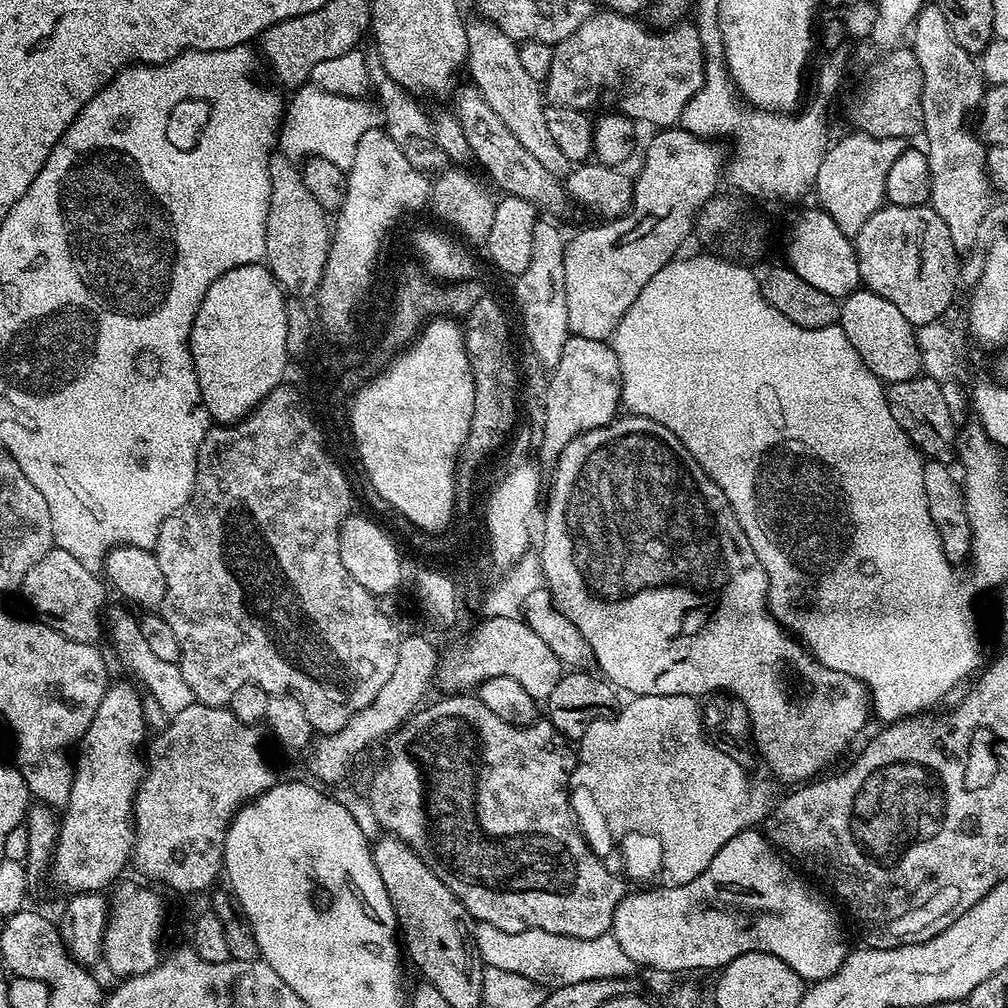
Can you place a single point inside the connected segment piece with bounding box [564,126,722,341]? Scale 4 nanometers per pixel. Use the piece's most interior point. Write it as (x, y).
(605, 268)

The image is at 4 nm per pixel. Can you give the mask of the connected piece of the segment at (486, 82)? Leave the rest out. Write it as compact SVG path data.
M483 18L469 19L466 24L466 38L468 39L468 59L466 72L470 75L471 83L484 95L486 102L498 113L498 118L506 122L506 127L518 142L525 148L537 162L542 162L546 170L561 178L567 177L570 171L570 162L558 142L550 135L546 127L544 110L545 97L542 95L541 85L522 66L518 59L517 41L511 40L502 30L498 30Z

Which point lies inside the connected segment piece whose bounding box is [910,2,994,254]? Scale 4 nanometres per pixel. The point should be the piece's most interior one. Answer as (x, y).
(953, 87)

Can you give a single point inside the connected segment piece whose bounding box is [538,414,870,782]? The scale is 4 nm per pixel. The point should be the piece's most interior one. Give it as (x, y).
(642, 551)

